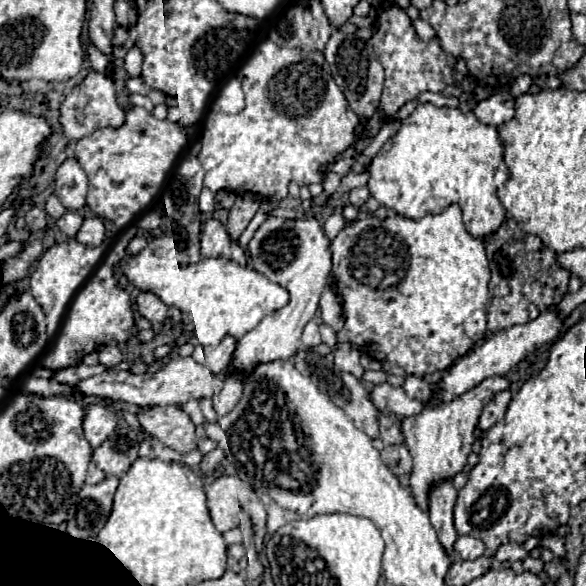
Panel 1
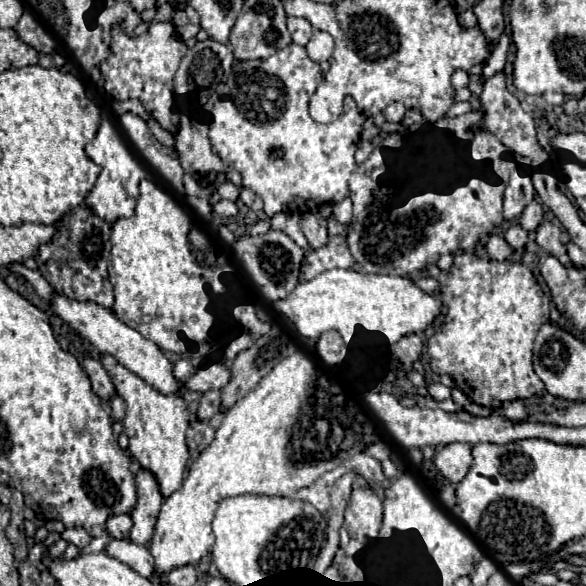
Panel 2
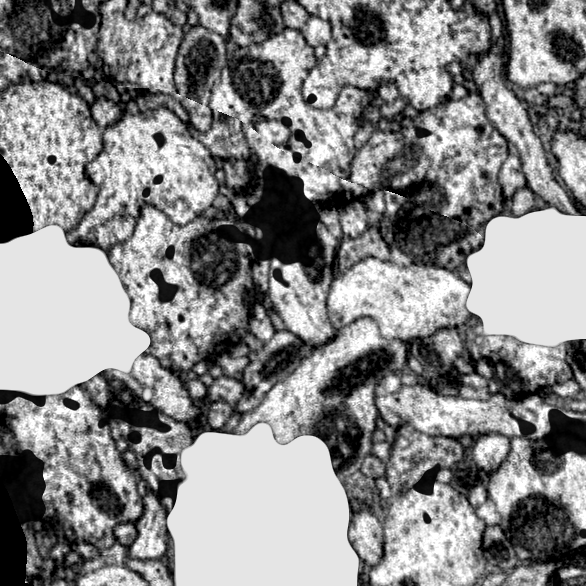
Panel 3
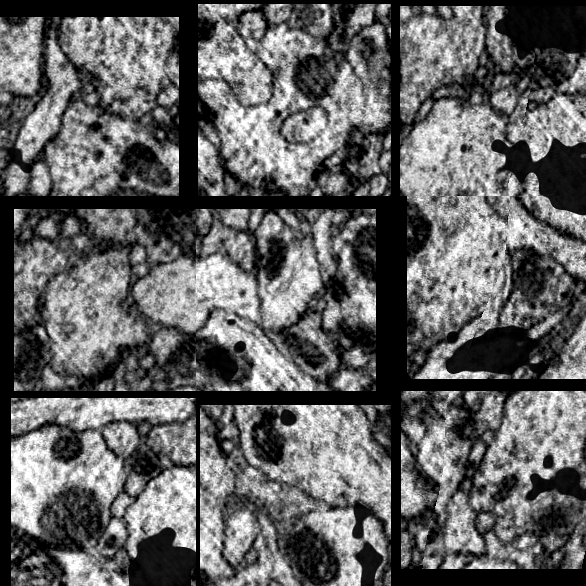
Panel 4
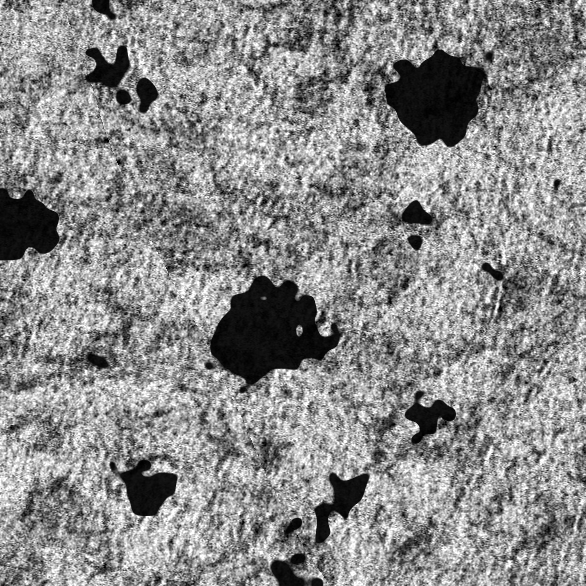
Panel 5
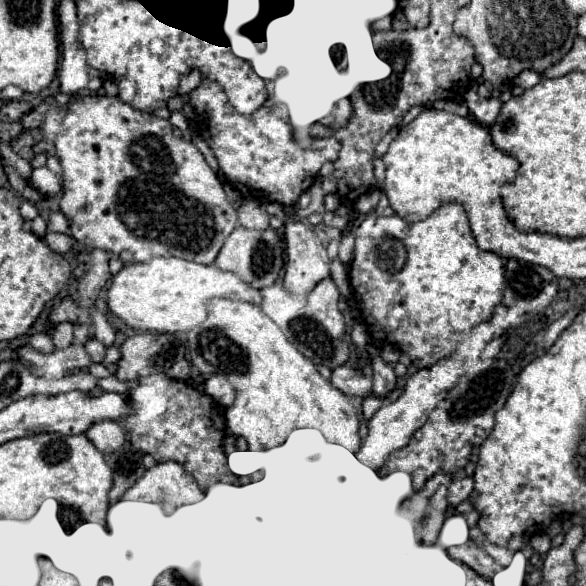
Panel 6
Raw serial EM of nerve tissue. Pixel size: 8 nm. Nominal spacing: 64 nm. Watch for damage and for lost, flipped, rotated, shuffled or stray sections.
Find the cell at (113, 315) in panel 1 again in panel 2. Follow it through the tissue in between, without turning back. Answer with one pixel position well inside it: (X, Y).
(494, 314)

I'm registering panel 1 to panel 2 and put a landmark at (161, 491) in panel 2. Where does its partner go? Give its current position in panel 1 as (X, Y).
(432, 511)

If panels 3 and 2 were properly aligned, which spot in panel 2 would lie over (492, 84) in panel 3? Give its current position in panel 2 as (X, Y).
(503, 95)

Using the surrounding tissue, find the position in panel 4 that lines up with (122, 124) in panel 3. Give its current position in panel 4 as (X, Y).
(490, 110)

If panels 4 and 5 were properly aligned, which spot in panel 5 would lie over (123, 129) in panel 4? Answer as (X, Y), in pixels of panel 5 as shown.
(142, 137)

